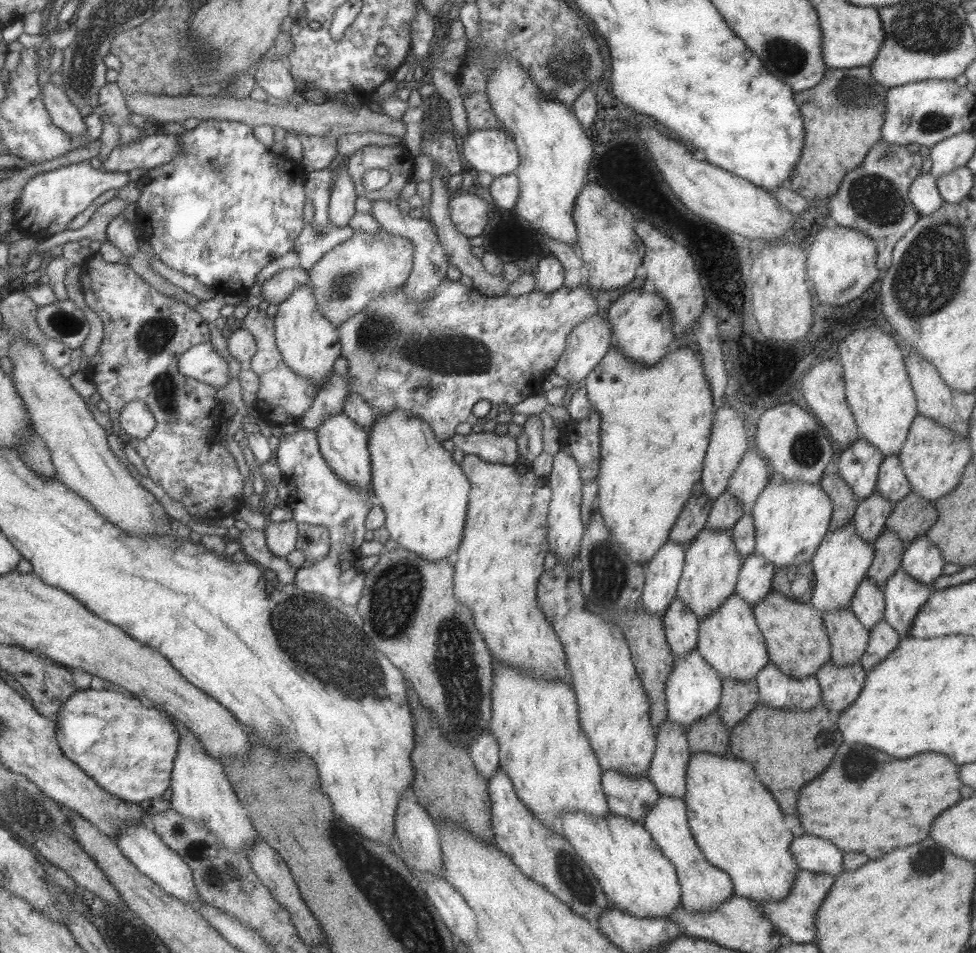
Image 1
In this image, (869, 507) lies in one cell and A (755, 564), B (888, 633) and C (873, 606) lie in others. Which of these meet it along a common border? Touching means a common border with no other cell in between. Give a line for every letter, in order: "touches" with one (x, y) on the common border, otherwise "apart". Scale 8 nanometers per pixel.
A: apart
B: apart
C: apart

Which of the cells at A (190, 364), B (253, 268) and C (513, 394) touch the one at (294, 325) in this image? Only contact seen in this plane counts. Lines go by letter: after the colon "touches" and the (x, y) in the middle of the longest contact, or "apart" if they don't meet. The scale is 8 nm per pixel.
A: apart
B: apart
C: touches (338, 341)

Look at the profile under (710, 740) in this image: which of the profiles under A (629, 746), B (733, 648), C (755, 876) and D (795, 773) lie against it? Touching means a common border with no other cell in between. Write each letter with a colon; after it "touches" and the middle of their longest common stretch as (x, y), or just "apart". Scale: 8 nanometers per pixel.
A: apart
B: apart
C: touches (710, 752)
D: touches (728, 741)

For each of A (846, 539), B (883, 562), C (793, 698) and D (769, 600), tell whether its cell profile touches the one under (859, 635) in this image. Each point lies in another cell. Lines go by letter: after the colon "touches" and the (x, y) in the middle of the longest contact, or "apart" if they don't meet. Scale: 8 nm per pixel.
A: touches (834, 608)
B: apart
C: apart
D: touches (826, 634)

